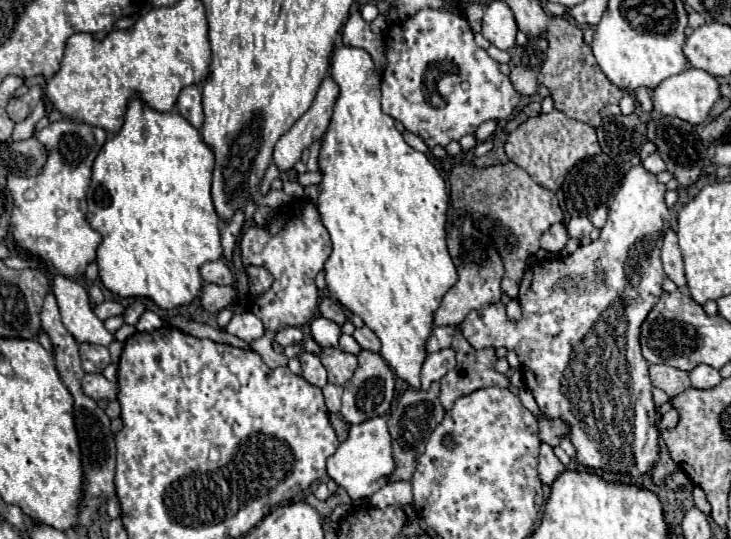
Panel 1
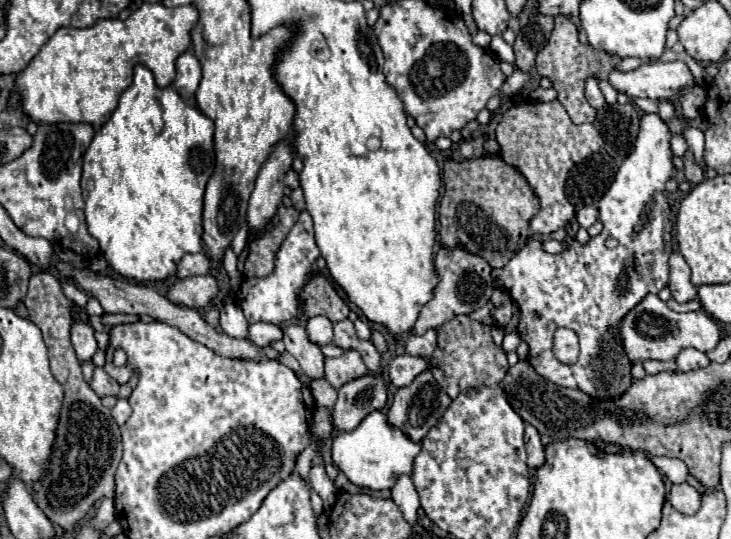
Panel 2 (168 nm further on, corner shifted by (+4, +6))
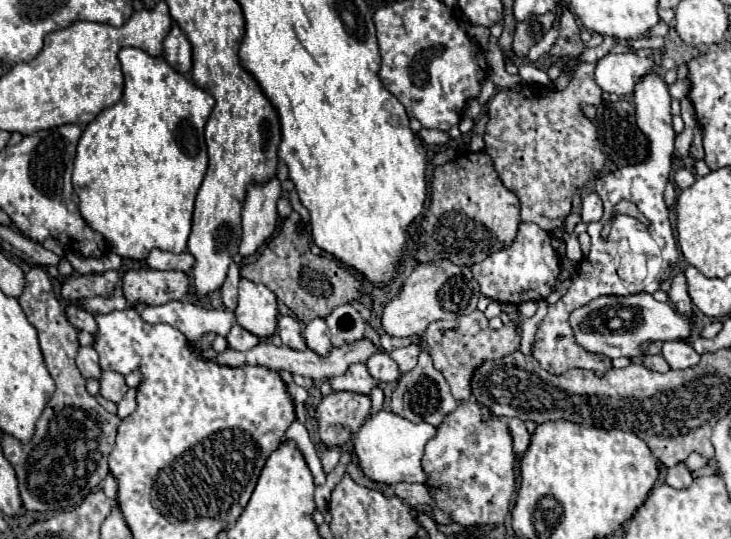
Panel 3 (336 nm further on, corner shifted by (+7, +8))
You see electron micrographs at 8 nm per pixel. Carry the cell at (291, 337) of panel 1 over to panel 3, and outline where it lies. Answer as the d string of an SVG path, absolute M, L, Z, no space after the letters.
M233 324L231 332L227 334L227 344L229 344L229 348L233 348L233 350L251 350L251 348L257 346L259 342L261 342L259 336L247 332L247 330L241 328L239 324Z

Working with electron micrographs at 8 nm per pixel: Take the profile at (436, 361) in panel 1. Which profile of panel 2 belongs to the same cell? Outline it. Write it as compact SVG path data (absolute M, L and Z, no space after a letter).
M400 354L400 356L396 356L390 362L390 366L388 366L388 378L390 378L390 382L396 388L402 388L402 386L408 386L426 368L428 368L428 362L424 358Z

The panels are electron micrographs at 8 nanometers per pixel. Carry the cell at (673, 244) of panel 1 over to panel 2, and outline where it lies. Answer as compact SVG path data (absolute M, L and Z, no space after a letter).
M678 250L670 256L670 282L668 288L678 304L696 300L696 286L690 282L690 268Z

